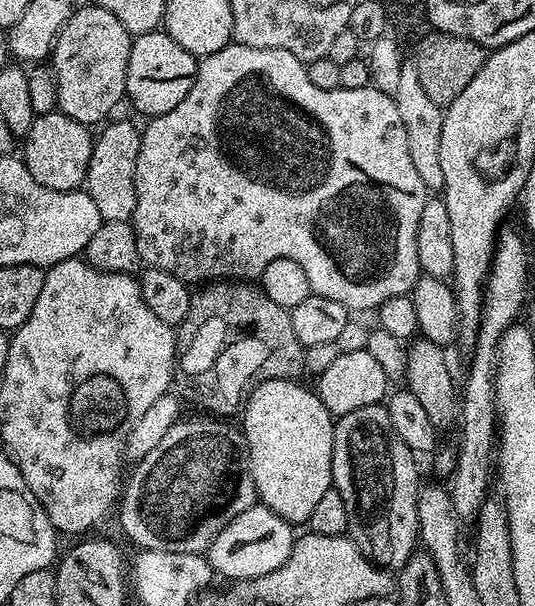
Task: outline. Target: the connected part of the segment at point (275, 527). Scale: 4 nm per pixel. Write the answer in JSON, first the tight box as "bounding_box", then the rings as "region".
{"bounding_box":[205,505,297,581],"region":[[[256,505],[245,509],[241,517],[235,517],[221,529],[221,533],[207,546],[205,558],[216,576],[224,575],[227,581],[242,581],[265,577],[289,561],[297,531],[292,524],[284,521],[280,515],[268,507]]]}

